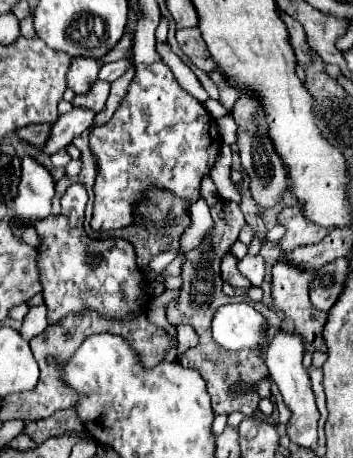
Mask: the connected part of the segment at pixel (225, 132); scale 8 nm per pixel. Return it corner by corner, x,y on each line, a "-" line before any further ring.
229,114
229,116
221,118
221,120
217,120
217,126
219,126
219,134
221,134
223,142
233,146
237,142
237,126
233,122
233,116

